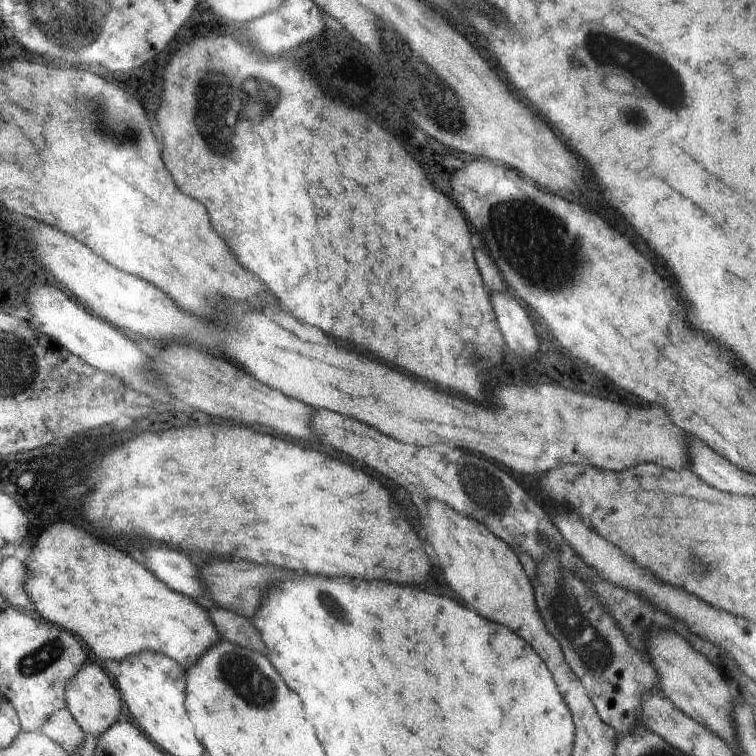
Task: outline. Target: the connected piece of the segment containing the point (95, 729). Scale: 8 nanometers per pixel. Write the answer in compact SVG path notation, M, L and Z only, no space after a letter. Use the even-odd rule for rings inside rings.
M85 662L78 670L78 674L67 682L65 702L67 709L85 734L92 734L97 738L122 718L123 700L121 694L116 690L104 670L94 662Z

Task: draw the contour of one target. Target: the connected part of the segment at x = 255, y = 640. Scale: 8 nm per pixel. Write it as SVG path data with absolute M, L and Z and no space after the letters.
M218 606L211 608L208 614L222 639L256 652L264 652L264 641L252 619Z

